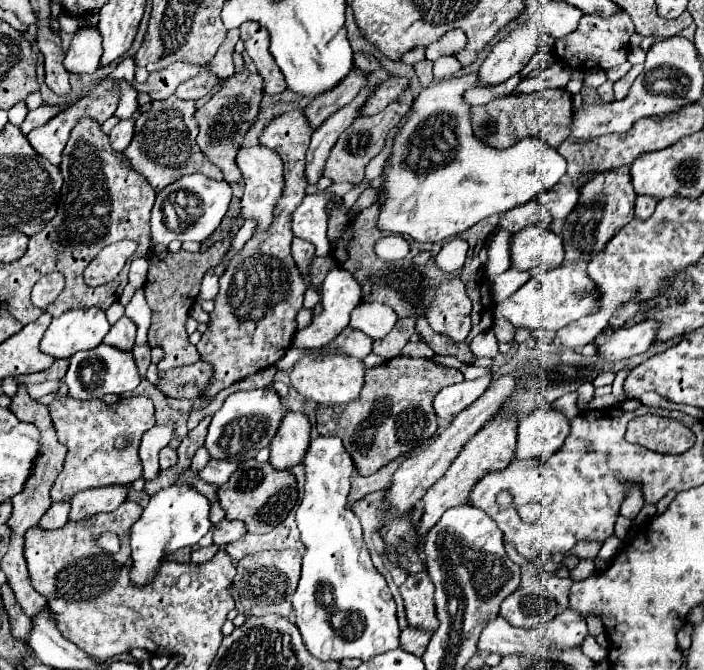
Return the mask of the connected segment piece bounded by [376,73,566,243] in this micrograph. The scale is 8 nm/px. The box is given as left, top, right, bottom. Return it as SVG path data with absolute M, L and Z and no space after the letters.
M476 73L440 81L426 87L412 103L406 123L394 137L392 151L384 163L384 181L378 193L380 215L376 227L380 231L390 231L394 235L412 237L420 243L436 243L448 237L454 237L478 221L494 213L510 211L512 207L524 205L530 199L536 199L538 193L552 189L566 175L566 159L550 147L540 137L520 139L516 145L506 149L488 147L482 139L474 135L470 121L470 105L462 99L464 91L478 83Z

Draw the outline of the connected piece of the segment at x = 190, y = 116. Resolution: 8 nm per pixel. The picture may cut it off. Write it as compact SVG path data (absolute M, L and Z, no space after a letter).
M172 95L162 101L152 101L152 109L136 119L134 137L130 145L124 149L124 155L128 157L132 169L144 175L144 179L148 179L152 189L160 191L168 183L180 179L180 175L188 175L192 171L200 171L212 179L222 179L220 169L212 165L196 145L198 121L194 113L196 101L184 101Z

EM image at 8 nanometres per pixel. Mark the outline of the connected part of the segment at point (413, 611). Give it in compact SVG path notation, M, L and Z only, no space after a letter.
M426 571L408 575L408 579L400 585L400 593L404 597L406 617L412 627L438 629L440 621L434 609L434 587Z

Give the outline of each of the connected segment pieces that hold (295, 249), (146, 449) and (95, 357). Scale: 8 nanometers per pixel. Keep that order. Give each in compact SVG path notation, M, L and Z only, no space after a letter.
M294 237L294 239L292 239L292 257L294 257L298 269L302 271L302 275L306 275L306 273L308 273L308 261L314 257L314 247L312 247L312 243Z
M154 425L150 431L144 433L142 445L140 445L140 459L142 459L142 467L144 467L142 479L144 481L158 477L158 473L160 473L158 451L162 447L166 447L170 439L172 439L172 427L170 425Z
M102 343L100 347L96 347L92 351L78 351L76 355L72 355L64 383L68 385L70 397L96 399L96 397L104 397L104 395L132 393L140 383L140 375L136 371L132 351L116 351L114 347L108 347Z

